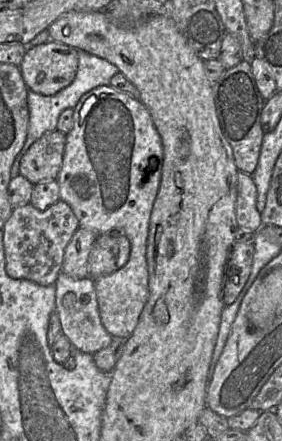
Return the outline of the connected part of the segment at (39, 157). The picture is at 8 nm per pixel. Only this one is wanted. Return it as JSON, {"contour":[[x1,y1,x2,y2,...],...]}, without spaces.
{"contour":[[56,130,35,141,23,155,20,175,33,185,57,179,62,167,66,134]]}

